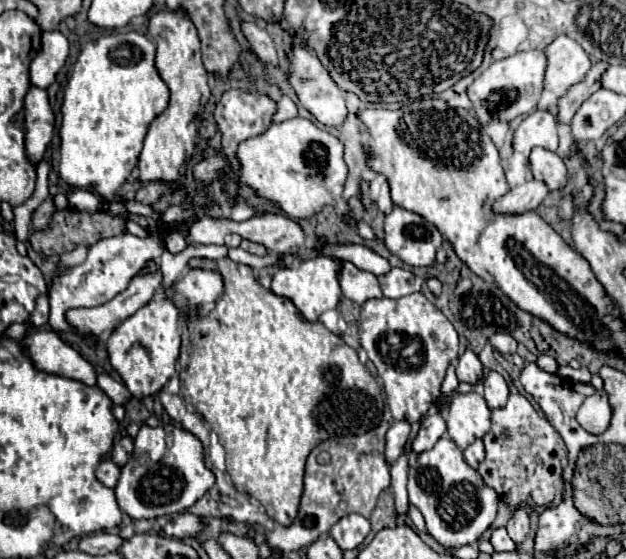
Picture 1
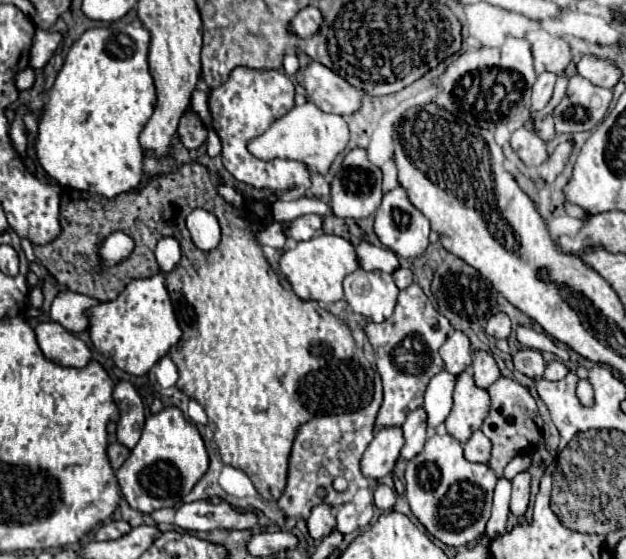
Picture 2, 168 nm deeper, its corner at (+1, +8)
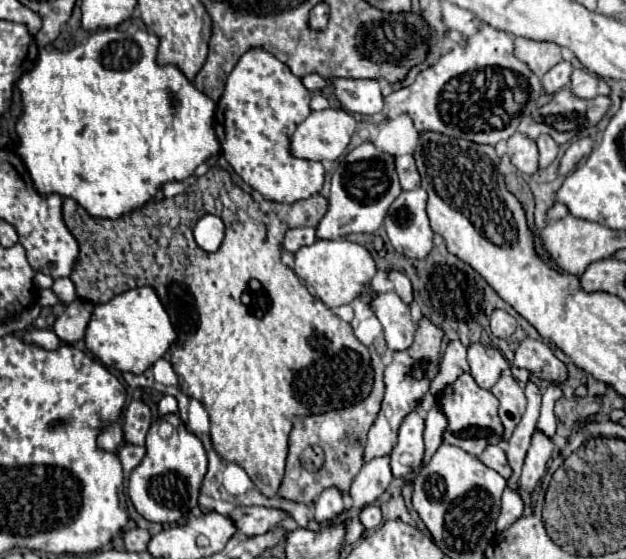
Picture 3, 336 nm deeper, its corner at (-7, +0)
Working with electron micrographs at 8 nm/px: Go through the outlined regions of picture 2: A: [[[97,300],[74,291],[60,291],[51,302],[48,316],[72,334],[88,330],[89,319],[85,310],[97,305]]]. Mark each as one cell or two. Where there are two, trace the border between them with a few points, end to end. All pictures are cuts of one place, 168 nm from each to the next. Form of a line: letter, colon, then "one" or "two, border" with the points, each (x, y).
A: one

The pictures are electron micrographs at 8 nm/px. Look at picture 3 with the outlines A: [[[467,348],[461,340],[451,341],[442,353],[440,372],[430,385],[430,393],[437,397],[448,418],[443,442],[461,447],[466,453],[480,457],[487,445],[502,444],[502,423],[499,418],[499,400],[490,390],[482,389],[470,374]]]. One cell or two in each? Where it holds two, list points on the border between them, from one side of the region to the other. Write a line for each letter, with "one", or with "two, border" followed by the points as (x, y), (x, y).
A: two, border (469, 372), (463, 372), (435, 395)

